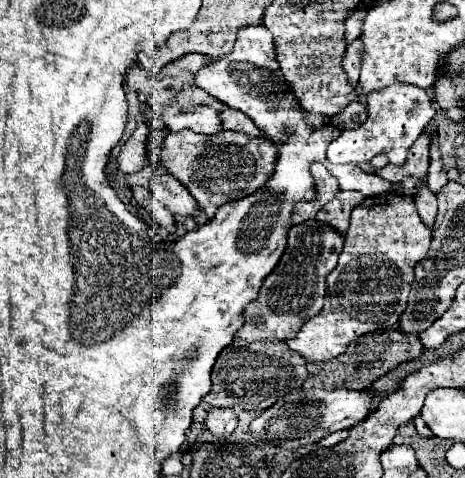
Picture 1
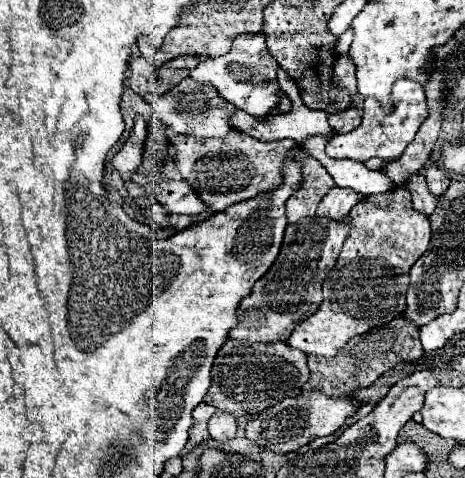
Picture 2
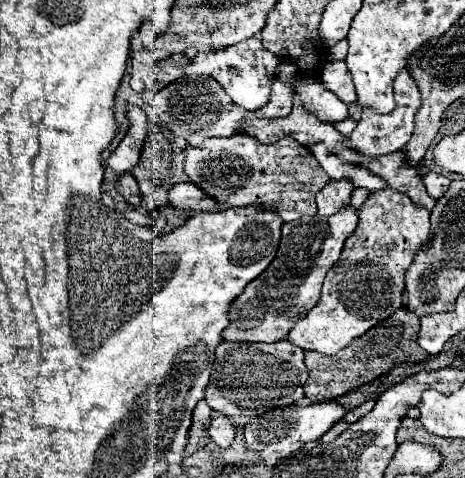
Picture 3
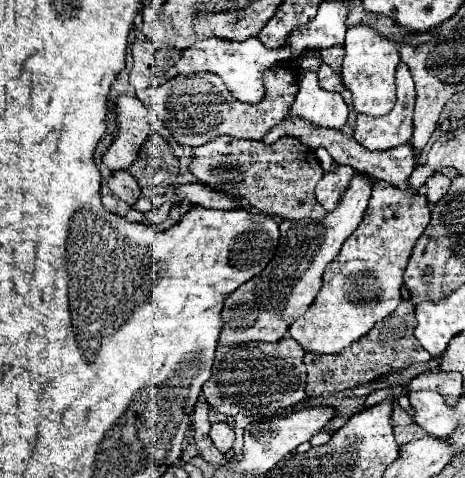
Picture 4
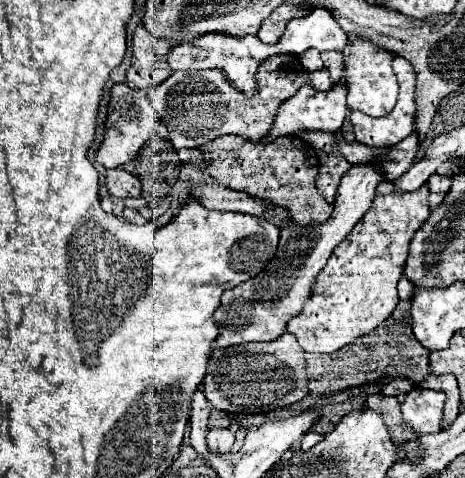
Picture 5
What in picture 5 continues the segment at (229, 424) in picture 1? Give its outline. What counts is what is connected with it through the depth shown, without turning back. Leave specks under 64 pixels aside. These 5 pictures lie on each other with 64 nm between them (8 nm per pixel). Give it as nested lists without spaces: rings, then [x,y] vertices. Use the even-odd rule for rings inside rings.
[[[214,428],[208,432],[206,442],[212,454],[226,454],[234,444],[234,434],[228,428]]]

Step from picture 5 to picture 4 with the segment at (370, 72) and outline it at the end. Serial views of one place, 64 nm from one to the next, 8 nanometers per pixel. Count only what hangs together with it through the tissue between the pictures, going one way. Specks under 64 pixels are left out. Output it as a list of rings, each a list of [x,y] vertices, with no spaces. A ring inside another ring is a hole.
[[[354,26],[346,32],[346,44],[344,44],[346,56],[342,64],[342,80],[344,86],[352,92],[352,106],[360,114],[368,116],[384,116],[392,110],[392,90],[394,84],[394,70],[400,62],[398,48],[390,44],[390,40],[380,38],[374,34],[370,26]]]

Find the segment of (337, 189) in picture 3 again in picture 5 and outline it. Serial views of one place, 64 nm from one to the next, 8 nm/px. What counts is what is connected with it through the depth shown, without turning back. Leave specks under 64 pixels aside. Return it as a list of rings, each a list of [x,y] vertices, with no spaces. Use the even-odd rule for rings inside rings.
[[[334,144],[332,152],[328,152],[326,160],[320,162],[318,166],[318,180],[316,180],[316,186],[318,186],[318,192],[328,200],[328,202],[334,202],[334,194],[336,194],[336,188],[338,188],[338,182],[340,178],[348,172],[350,164],[348,160],[344,160]]]

